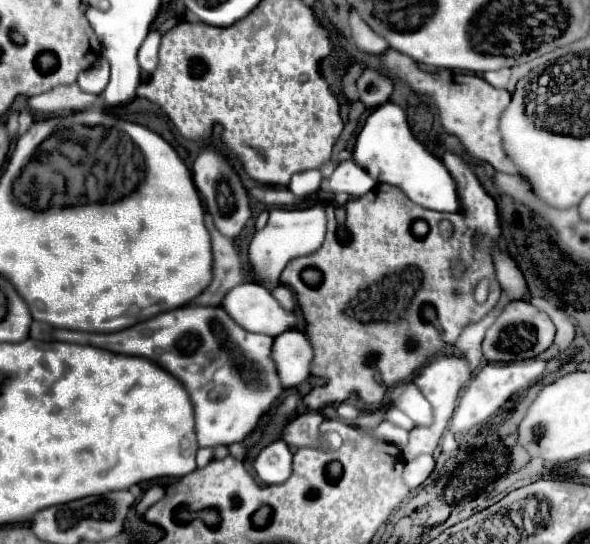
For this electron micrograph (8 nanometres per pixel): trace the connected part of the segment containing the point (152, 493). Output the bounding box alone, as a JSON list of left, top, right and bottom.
[136,486,166,518]

